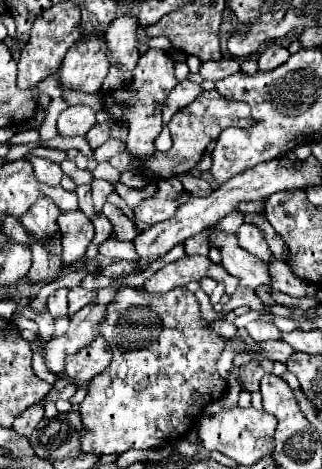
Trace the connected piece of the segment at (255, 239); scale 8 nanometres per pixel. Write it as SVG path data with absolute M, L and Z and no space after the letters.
M243 224L237 230L237 238L239 238L239 246L245 248L247 252L251 252L253 256L261 258L267 264L273 260L273 254L269 250L269 246L265 242L265 236L263 236L259 226L255 226L255 224Z

